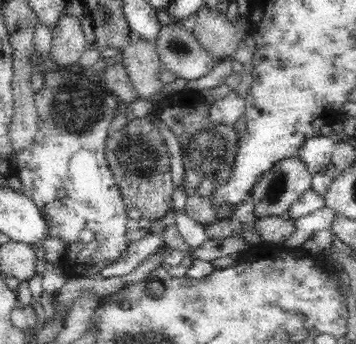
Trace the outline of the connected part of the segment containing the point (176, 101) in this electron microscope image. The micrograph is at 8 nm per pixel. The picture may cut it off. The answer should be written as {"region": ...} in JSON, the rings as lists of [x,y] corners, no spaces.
{"region":[[[184,89],[168,97],[163,97],[157,104],[160,119],[177,134],[182,147],[185,173],[182,190],[186,193],[187,215],[204,227],[223,221],[219,213],[209,203],[211,194],[218,185],[224,184],[231,175],[239,145],[238,135],[231,125],[213,122],[210,106],[205,104],[196,91]]]}

